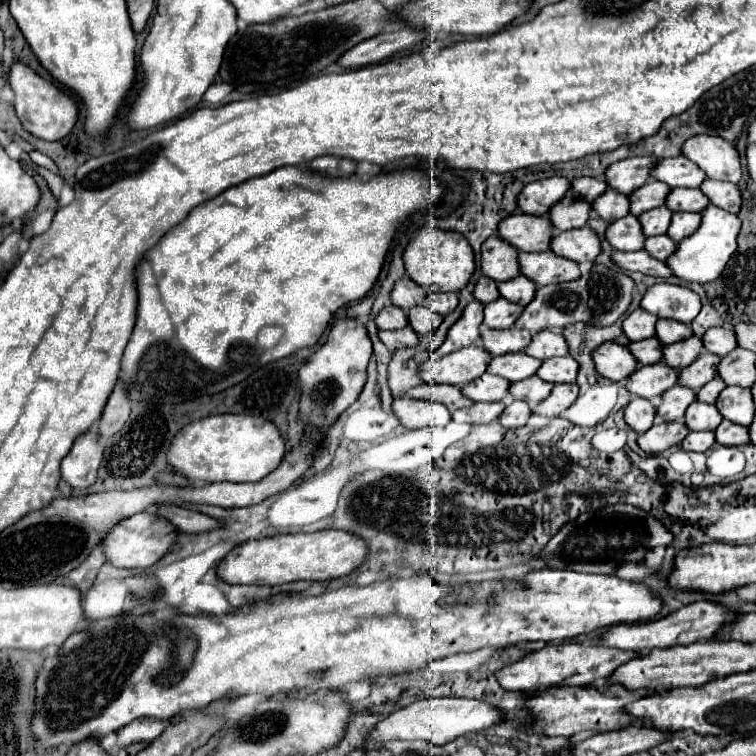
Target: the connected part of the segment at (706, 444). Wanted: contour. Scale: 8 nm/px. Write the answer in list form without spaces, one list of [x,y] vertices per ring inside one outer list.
[[[693,431],[681,443],[681,447],[685,451],[697,451],[697,453],[707,453],[713,445],[715,445],[715,433],[713,431]]]

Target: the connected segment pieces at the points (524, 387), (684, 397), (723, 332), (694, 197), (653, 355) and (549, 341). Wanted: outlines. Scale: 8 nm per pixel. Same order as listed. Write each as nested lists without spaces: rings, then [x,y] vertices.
[[[533,375],[529,379],[523,379],[523,381],[517,381],[511,385],[511,395],[515,399],[523,399],[527,401],[531,407],[541,403],[541,399],[545,399],[545,395],[549,395],[553,391],[555,383],[549,383],[549,381],[543,381],[541,377]]]
[[[675,385],[663,393],[663,403],[657,409],[665,421],[683,421],[687,407],[697,399],[697,391],[685,385]]]
[[[711,327],[703,335],[703,339],[705,339],[705,347],[719,357],[725,357],[737,347],[737,337],[731,327]]]
[[[673,189],[665,205],[671,211],[703,211],[709,199],[701,189]]]
[[[649,337],[643,341],[629,343],[629,349],[641,365],[651,365],[651,363],[663,361],[663,345],[657,337]]]
[[[541,331],[533,335],[533,343],[529,349],[525,349],[529,355],[545,361],[551,357],[563,357],[569,355],[569,343],[563,333],[557,331]]]

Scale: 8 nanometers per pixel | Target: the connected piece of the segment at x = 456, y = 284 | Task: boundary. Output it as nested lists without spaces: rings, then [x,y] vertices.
[[[437,227],[421,229],[403,253],[409,279],[429,293],[459,293],[475,273],[475,253],[463,235],[441,231]]]

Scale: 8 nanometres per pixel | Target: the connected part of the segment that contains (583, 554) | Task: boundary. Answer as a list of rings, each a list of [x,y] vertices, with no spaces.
[[[617,503],[617,505],[607,505],[597,511],[587,511],[581,513],[575,521],[565,523],[553,539],[545,545],[545,549],[539,553],[539,561],[545,563],[547,569],[567,569],[567,571],[577,571],[577,573],[615,573],[621,563],[639,563],[645,559],[645,553],[655,547],[669,547],[675,541],[675,535],[657,519],[649,517],[647,511],[633,507],[629,503]]]

